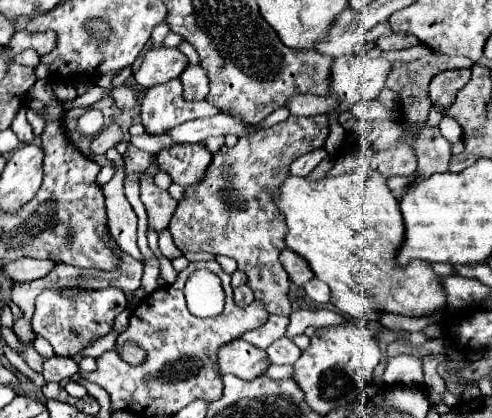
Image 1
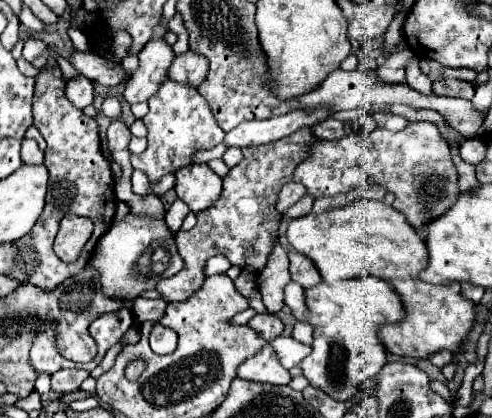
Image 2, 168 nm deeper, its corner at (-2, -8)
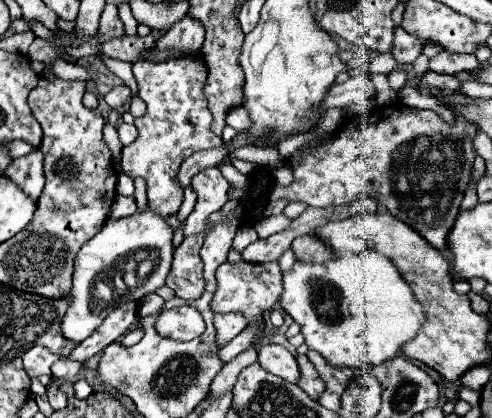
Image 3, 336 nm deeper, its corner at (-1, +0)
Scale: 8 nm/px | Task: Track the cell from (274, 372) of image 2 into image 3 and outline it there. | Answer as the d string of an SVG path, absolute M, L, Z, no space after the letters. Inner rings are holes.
M264 344L258 352L258 362L268 372L284 378L286 382L296 384L300 380L300 368L296 364L296 358L278 344Z

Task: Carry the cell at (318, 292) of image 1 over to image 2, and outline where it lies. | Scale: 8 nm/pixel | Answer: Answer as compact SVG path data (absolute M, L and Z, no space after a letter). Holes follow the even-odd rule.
M375 276L341 280L333 286L319 282L305 290L305 302L309 306L309 324L315 328L315 340L311 354L299 362L299 368L313 388L323 390L339 402L351 400L359 386L369 378L377 378L387 364L377 328L385 322L399 322L403 318L403 304L397 292Z

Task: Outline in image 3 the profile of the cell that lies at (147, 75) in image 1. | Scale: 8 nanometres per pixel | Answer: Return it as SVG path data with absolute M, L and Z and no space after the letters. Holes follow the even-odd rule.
M124 84L124 86L118 86L118 88L114 88L114 90L110 90L110 92L104 96L104 100L106 100L110 108L122 106L122 104L126 102L126 98L130 98L130 88L128 88L126 84Z

